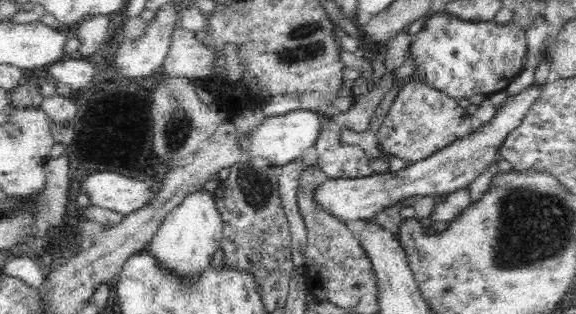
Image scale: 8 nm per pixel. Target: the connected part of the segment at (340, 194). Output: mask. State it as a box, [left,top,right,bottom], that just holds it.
[312,85,543,223]

